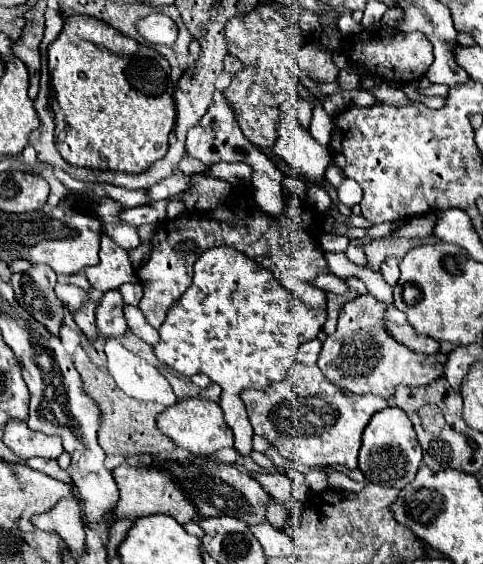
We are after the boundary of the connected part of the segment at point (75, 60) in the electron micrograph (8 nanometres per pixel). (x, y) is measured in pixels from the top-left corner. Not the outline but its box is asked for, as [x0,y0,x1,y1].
[47,16,175,172]

